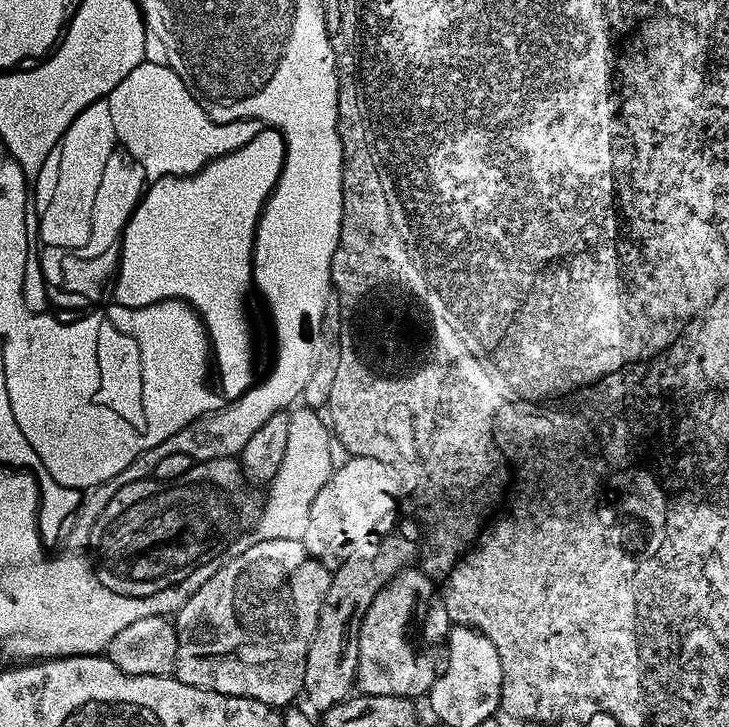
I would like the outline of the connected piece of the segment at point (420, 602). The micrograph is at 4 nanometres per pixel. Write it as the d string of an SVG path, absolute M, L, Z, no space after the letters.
M409 566L404 571L399 572L392 581L370 602L370 610L362 618L362 626L358 634L358 666L356 667L355 687L366 696L401 696L407 700L412 700L420 696L427 697L433 682L438 675L438 664L432 661L432 656L428 652L423 652L420 648L412 645L412 640L408 637L408 627L412 624L415 616L424 619L424 625L420 628L420 636L428 644L436 644L445 639L450 627L448 611L443 600L440 599L439 591L434 587L433 581L427 572L416 566Z

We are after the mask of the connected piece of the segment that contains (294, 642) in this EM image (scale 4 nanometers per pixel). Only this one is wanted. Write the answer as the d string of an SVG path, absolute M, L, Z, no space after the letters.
M303 540L258 541L249 543L245 552L217 567L212 577L175 613L178 654L174 675L176 679L195 688L214 690L227 696L254 698L280 710L291 705L295 696L304 691L306 658L310 642L318 630L318 618L326 590L330 590L332 572L304 549Z

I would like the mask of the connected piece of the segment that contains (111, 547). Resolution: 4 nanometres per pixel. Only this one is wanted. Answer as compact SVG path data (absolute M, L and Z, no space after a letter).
M231 456L193 463L190 471L172 480L149 478L122 485L105 502L88 536L98 582L127 596L168 591L194 574L197 562L243 532L251 533L262 507L256 492L244 477L241 461Z

